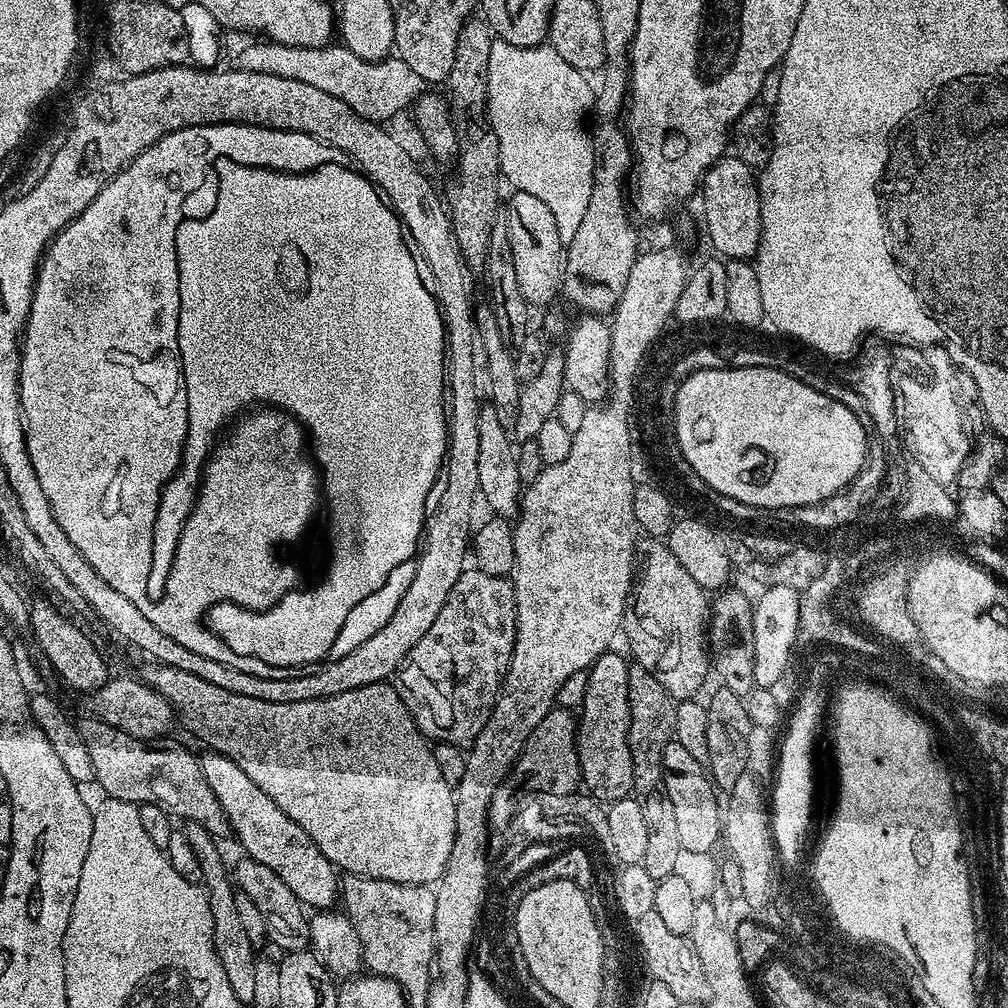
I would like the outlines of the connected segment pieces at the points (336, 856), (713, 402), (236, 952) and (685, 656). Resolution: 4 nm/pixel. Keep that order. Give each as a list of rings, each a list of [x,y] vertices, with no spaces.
[[[148,662],[141,672],[138,672],[139,679],[154,689],[162,698],[169,701],[172,710],[175,713],[175,719],[185,724],[198,739],[204,743],[203,747],[208,750],[223,752],[224,755],[230,757],[231,760],[242,769],[249,778],[254,778],[254,786],[258,786],[258,790],[262,790],[262,794],[266,794],[270,798],[274,798],[274,802],[278,802],[278,810],[282,810],[282,814],[286,814],[290,818],[294,818],[294,822],[298,822],[298,826],[302,826],[302,830],[306,830],[306,834],[310,834],[310,838],[318,846],[318,850],[322,850],[322,854],[326,854],[326,858],[337,869],[343,870],[345,873],[354,876],[369,876],[370,878],[378,878],[379,880],[389,880],[395,884],[427,884],[435,885],[440,877],[444,875],[446,870],[446,862],[450,862],[450,850],[454,850],[454,838],[456,837],[456,798],[454,795],[453,785],[446,782],[446,778],[442,778],[442,770],[438,770],[438,762],[432,753],[433,745],[427,736],[422,735],[418,730],[418,726],[414,722],[414,718],[410,714],[410,710],[402,702],[399,692],[391,683],[371,684],[370,686],[358,686],[358,690],[346,690],[346,694],[334,694],[325,700],[307,700],[306,702],[262,702],[262,698],[246,698],[246,694],[230,694],[230,690],[222,690],[222,686],[214,686],[214,682],[206,682],[202,678],[198,678],[198,674],[186,674],[186,670],[174,670],[174,666],[166,666],[165,664],[157,664]]]
[[[726,366],[722,370],[692,370],[680,380],[675,401],[675,434],[677,446],[681,448],[686,462],[693,470],[722,496],[729,496],[738,503],[746,503],[756,508],[796,508],[807,504],[820,503],[823,500],[840,494],[840,491],[864,468],[864,459],[870,456],[869,433],[862,422],[844,405],[843,399],[827,396],[819,392],[820,388],[800,381],[788,373],[780,372],[771,366],[738,368]]]
[[[188,822],[182,828],[186,842],[190,842],[190,850],[198,858],[198,866],[202,866],[202,887],[208,897],[210,918],[212,919],[212,937],[214,950],[218,954],[218,962],[222,962],[222,970],[226,970],[226,979],[234,990],[234,998],[240,1000],[241,1005],[248,1003],[256,996],[256,952],[257,949],[246,938],[246,930],[238,915],[234,880],[230,875],[230,868],[224,865],[224,856],[216,845],[216,840],[211,831],[197,824]]]
[[[641,539],[636,545],[635,579],[628,601],[624,607],[623,639],[628,639],[631,659],[641,664],[647,672],[654,674],[658,682],[670,693],[673,701],[691,701],[704,684],[708,672],[710,676],[710,649],[708,646],[707,626],[710,619],[710,596],[694,578],[678,563],[678,558],[670,554],[667,543],[660,540]]]

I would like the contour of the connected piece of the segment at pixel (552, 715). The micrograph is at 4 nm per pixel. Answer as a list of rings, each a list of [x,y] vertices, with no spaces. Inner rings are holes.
[[[559,706],[538,722],[534,734],[526,742],[522,750],[524,760],[520,763],[519,771],[514,782],[526,784],[528,788],[547,788],[549,791],[567,792],[575,783],[581,783],[580,752],[576,748],[578,735],[578,720],[569,709]]]

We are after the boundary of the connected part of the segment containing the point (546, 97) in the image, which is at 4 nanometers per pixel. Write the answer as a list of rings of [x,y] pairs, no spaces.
[[[499,38],[493,39],[492,45],[490,46],[490,62],[489,62],[489,92],[490,92],[490,114],[496,119],[496,130],[495,133],[498,136],[498,150],[500,151],[500,171],[503,179],[508,180],[513,185],[511,186],[517,192],[525,192],[526,194],[534,194],[534,198],[540,199],[541,202],[546,202],[546,206],[550,206],[550,214],[554,214],[554,222],[558,226],[558,238],[562,238],[562,242],[567,246],[569,242],[574,238],[575,232],[578,230],[578,226],[582,226],[582,217],[586,215],[586,206],[588,205],[588,194],[590,191],[590,136],[586,131],[586,124],[584,128],[584,115],[589,115],[594,99],[594,88],[590,83],[588,85],[589,77],[585,73],[574,70],[574,66],[570,66],[570,62],[566,62],[566,58],[562,58],[562,54],[558,54],[551,46],[541,46],[538,48],[523,48],[522,46],[510,46],[510,42],[501,40]]]

